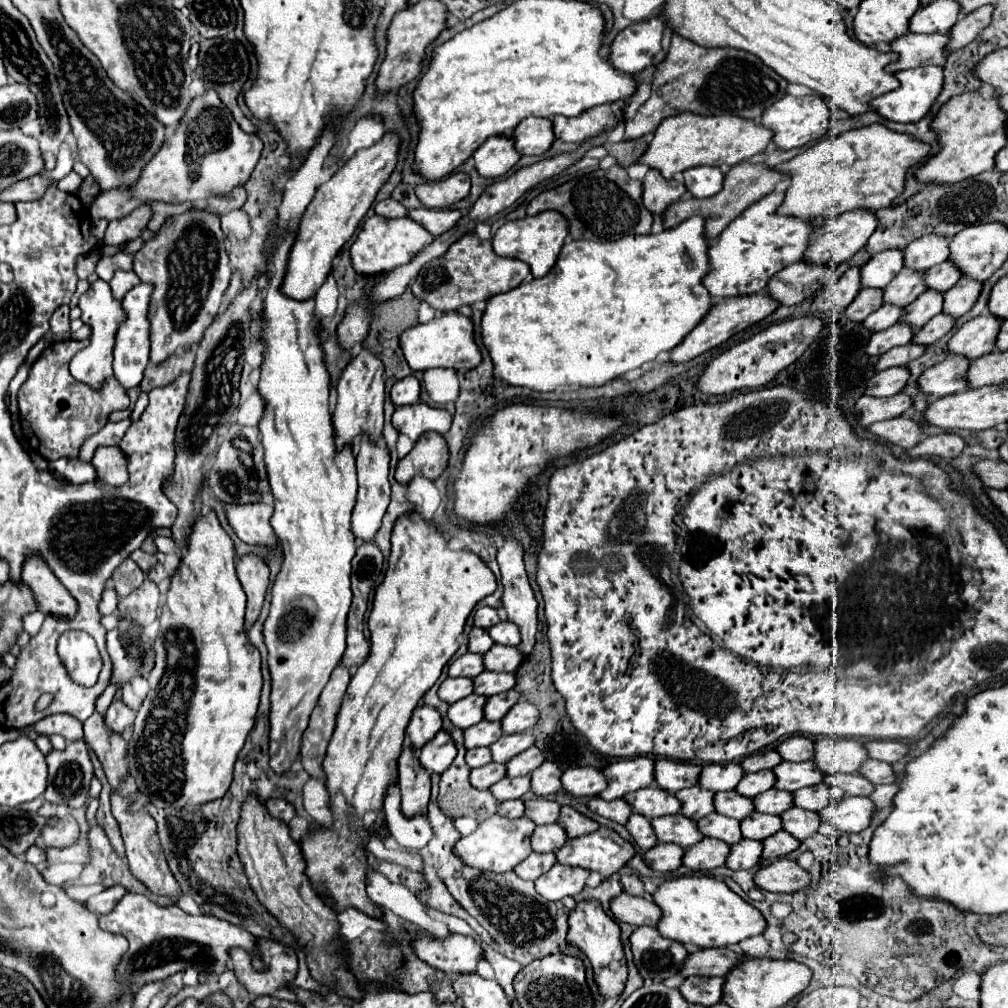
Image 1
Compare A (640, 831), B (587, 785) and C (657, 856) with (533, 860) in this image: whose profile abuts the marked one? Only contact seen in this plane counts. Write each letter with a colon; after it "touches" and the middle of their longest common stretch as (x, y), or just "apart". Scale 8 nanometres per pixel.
A: apart
B: apart
C: apart

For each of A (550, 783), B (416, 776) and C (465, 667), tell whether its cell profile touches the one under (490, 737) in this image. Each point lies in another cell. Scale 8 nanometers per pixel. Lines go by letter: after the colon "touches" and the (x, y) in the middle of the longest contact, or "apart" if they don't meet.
A: apart
B: apart
C: apart

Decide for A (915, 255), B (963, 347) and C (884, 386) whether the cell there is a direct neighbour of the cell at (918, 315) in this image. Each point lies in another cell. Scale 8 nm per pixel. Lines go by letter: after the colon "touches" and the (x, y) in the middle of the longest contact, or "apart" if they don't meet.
A: apart
B: apart
C: apart

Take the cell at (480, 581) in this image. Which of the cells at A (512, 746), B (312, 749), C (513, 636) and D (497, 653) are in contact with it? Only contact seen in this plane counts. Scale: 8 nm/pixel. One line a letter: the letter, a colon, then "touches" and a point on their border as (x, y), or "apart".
A: apart
B: touches (334, 729)
C: apart
D: apart

